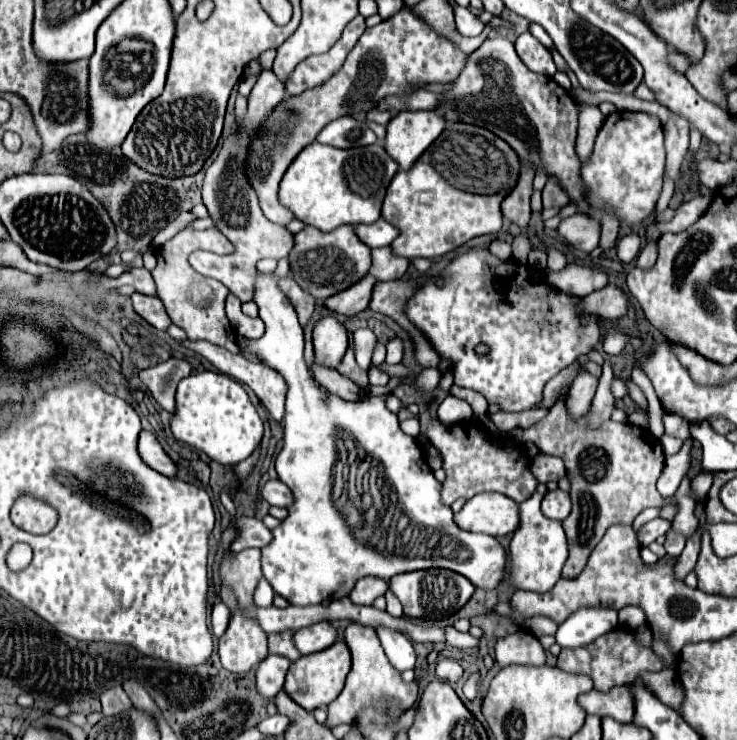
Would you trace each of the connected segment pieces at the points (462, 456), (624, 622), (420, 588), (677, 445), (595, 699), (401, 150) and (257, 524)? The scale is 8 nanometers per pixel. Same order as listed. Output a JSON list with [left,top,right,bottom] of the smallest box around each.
[[425,419,539,505],[618,606,646,630],[389,569,475,621],[661,435,683,455],[579,685,635,723],[385,111,445,171],[229,517,271,551]]

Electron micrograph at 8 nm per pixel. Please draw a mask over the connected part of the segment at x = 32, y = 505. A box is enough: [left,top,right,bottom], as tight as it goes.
[11,495,59,535]

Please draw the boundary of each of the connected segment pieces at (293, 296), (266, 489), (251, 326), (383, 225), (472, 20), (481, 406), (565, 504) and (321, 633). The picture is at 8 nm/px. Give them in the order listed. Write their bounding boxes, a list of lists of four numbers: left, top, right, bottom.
[[277,274,315,325],[261,479,293,507],[227,293,265,339],[355,219,399,249],[453,5,485,35],[451,385,489,413],[541,489,571,521],[293,621,337,655]]

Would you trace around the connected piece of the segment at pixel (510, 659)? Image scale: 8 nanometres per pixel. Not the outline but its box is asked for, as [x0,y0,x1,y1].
[495,631,545,669]

